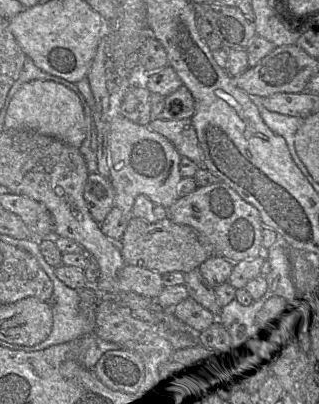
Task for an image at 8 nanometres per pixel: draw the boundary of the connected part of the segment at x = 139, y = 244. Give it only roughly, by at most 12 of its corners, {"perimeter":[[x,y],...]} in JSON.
{"perimeter":[[131,217],[125,264],[188,273],[211,256],[192,227]]}

